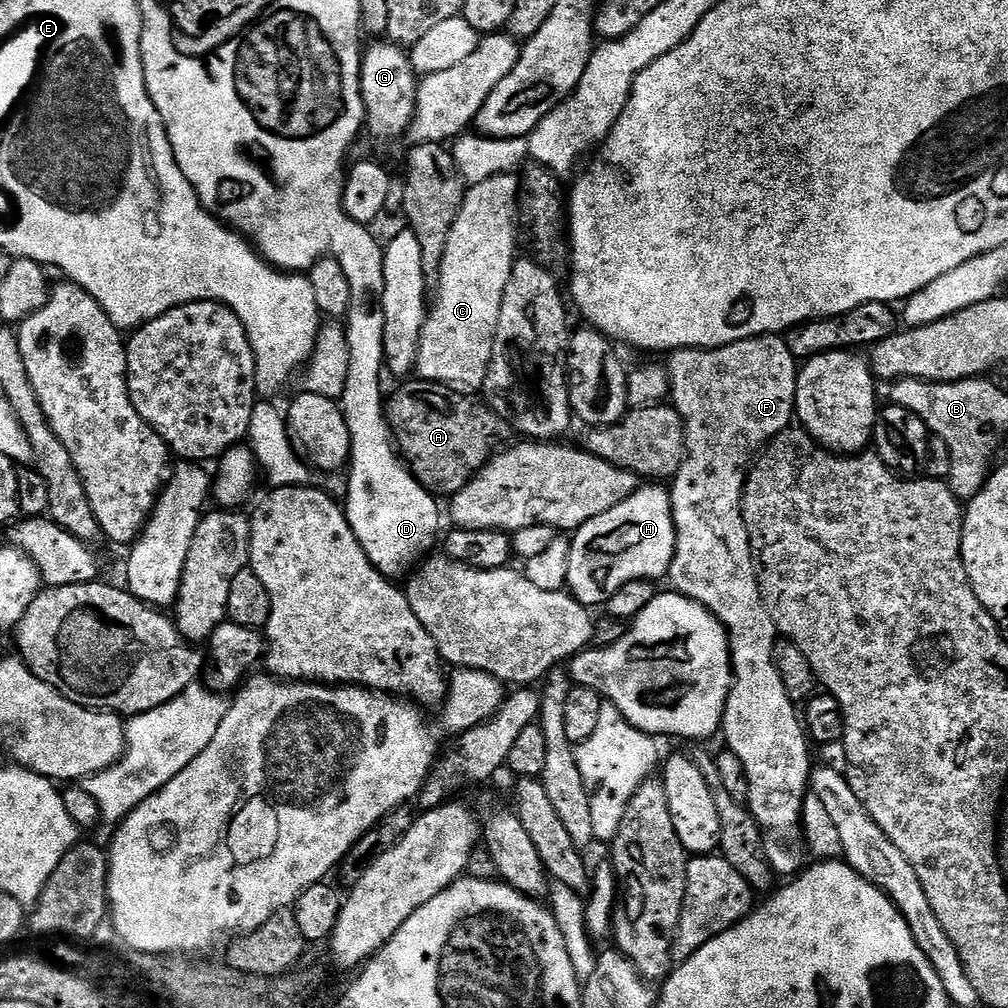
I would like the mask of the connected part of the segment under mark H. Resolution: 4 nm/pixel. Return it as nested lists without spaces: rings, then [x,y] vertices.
[[[664,486],[637,487],[630,498],[575,529],[571,542],[567,591],[582,605],[607,605],[608,599],[622,590],[626,582],[663,581],[674,562],[676,549],[672,493]]]

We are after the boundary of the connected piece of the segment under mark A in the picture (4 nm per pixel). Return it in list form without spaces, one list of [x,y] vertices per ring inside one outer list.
[[[412,378],[404,383],[408,382],[409,384],[402,385],[393,396],[391,393],[386,400],[386,415],[388,427],[392,430],[392,439],[399,451],[400,459],[407,464],[413,478],[433,496],[450,498],[455,492],[462,490],[466,482],[474,479],[505,443],[504,419],[493,408],[488,407],[483,399],[475,400],[472,397],[475,395],[465,394],[447,384],[432,384],[419,378]]]

